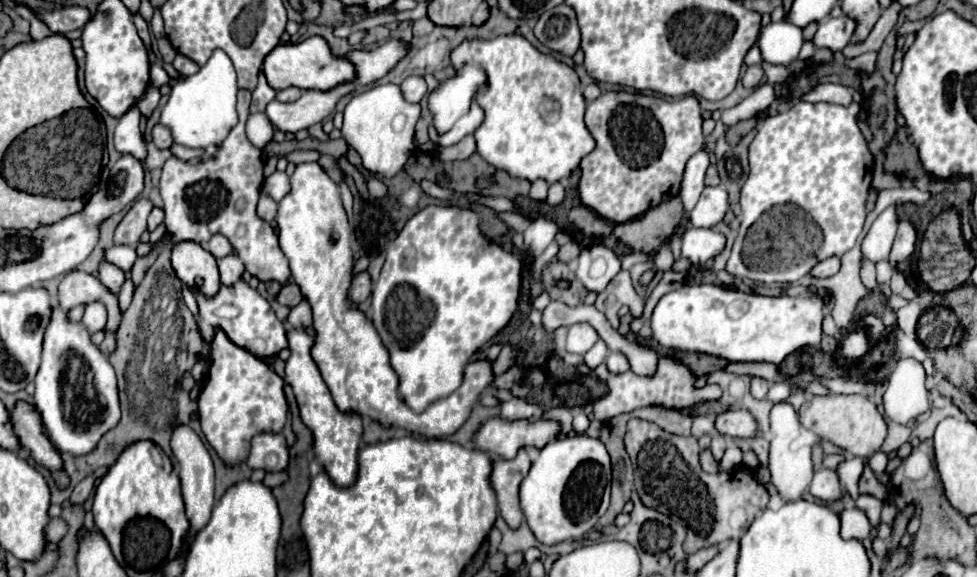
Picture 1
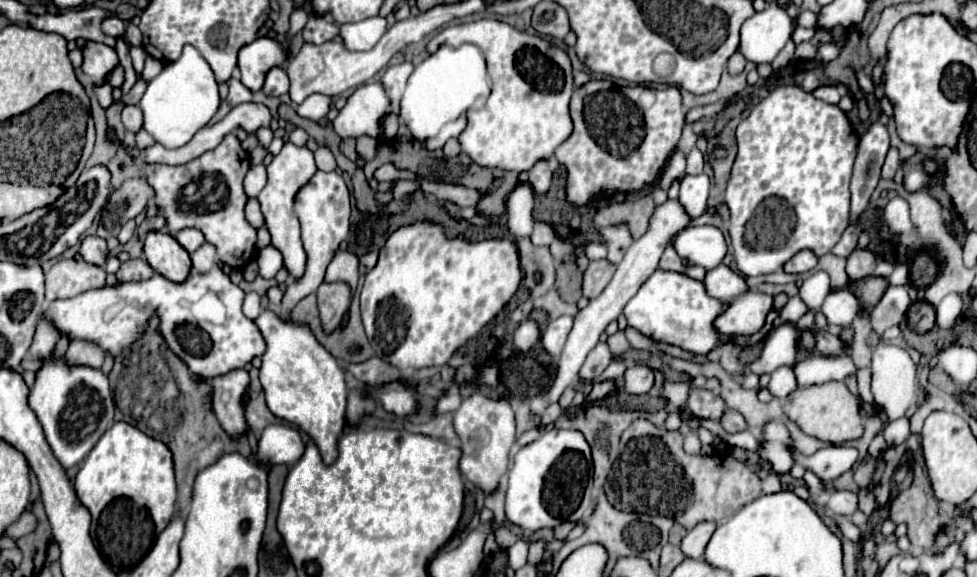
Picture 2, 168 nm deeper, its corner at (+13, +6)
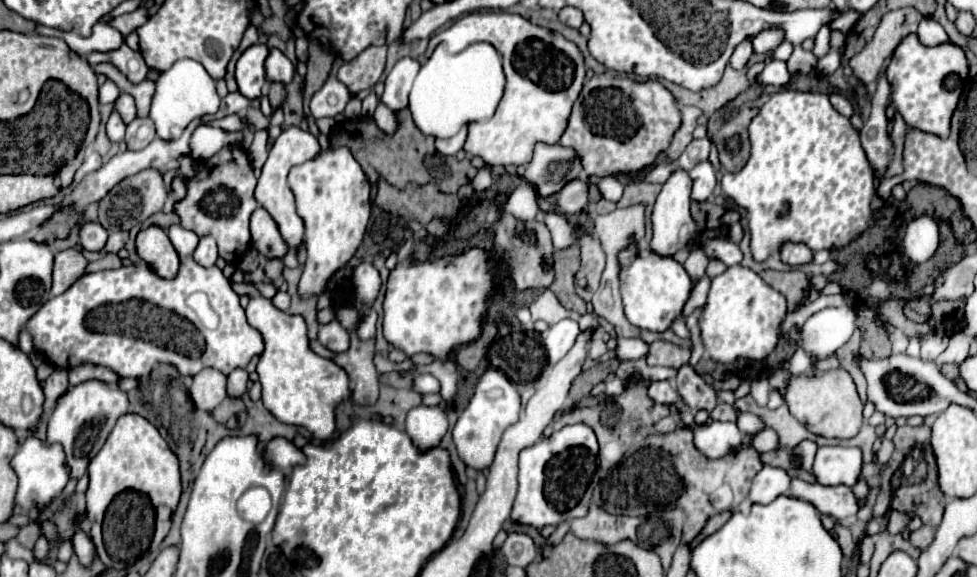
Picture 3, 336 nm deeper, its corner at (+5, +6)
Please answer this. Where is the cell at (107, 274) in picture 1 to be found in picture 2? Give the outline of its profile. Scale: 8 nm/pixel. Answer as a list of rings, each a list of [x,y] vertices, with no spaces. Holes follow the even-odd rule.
[[[85,237],[81,241],[79,253],[87,263],[95,263],[95,265],[103,265],[109,255],[105,239],[101,239],[101,237]]]

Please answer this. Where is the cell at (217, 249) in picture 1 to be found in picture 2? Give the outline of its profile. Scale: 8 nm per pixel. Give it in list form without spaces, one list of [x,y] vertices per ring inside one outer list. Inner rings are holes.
[[[183,229],[179,231],[177,235],[173,235],[177,239],[177,243],[187,251],[187,253],[193,253],[197,247],[201,247],[205,243],[203,239],[203,233],[199,229]]]

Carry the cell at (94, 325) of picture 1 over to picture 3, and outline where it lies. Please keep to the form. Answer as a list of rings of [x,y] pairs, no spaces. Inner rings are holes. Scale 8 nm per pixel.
[[[191,257],[181,263],[175,279],[163,279],[139,261],[115,271],[87,273],[65,293],[51,297],[27,323],[35,347],[47,355],[55,367],[69,369],[79,363],[95,363],[113,369],[121,377],[149,375],[153,365],[171,363],[181,375],[197,375],[205,367],[215,367],[229,375],[233,369],[245,369],[255,355],[263,353],[263,337],[247,323],[245,309],[231,281],[219,267],[201,267]]]

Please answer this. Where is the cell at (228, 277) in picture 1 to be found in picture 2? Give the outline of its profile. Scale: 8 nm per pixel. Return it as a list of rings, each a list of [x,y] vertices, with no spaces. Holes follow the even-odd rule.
[[[203,243],[197,251],[191,253],[191,265],[199,273],[207,273],[215,265],[215,247],[211,243]]]

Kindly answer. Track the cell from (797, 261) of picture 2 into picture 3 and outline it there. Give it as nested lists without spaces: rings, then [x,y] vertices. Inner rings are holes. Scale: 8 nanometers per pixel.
[[[785,243],[779,251],[779,257],[787,265],[807,265],[813,261],[813,251],[801,243]]]

